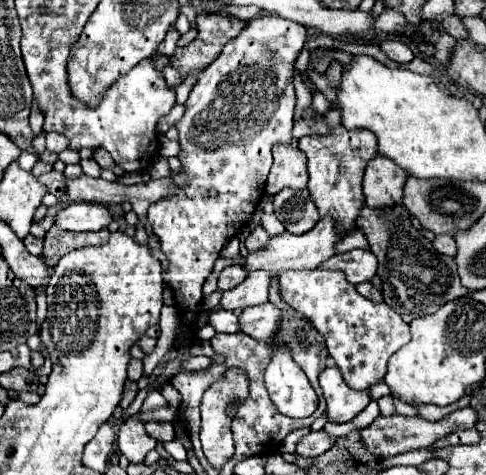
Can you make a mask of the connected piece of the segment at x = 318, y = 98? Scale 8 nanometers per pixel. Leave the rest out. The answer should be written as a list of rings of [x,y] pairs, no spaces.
[[[314,90],[314,98],[312,98],[312,106],[310,108],[314,108],[314,112],[322,116],[330,108],[330,102],[324,98],[324,94],[320,94],[318,90]]]

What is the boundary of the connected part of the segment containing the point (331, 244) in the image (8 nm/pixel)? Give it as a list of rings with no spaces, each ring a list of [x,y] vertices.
[[[324,216],[318,220],[318,224],[300,236],[294,236],[290,232],[284,232],[280,236],[274,236],[270,240],[270,248],[266,248],[266,252],[258,252],[258,254],[248,254],[246,256],[246,264],[244,268],[262,268],[266,272],[272,272],[272,276],[280,270],[310,270],[310,268],[318,268],[318,264],[324,264],[328,258],[332,258],[336,254],[336,244],[340,242],[340,232],[336,230],[336,220],[332,216]]]

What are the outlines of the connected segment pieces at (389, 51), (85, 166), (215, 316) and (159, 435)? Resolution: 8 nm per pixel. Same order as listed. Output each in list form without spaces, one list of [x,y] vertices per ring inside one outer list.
[[[386,40],[386,42],[382,42],[382,44],[380,44],[380,50],[382,50],[390,60],[394,60],[394,62],[398,62],[398,64],[406,64],[406,62],[410,62],[410,60],[414,58],[412,50],[410,50],[404,42],[396,42],[396,40]]]
[[[93,158],[81,160],[80,165],[84,174],[94,178],[100,177],[102,169]]]
[[[216,310],[210,314],[208,322],[214,326],[216,332],[226,332],[226,334],[236,334],[240,332],[240,322],[234,312],[228,310]]]
[[[146,424],[146,432],[158,442],[172,442],[174,440],[174,426],[172,424]]]

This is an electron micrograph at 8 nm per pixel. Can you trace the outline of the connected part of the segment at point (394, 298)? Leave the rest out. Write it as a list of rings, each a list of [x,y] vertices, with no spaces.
[[[402,202],[390,208],[362,206],[356,224],[356,228],[364,232],[372,254],[378,258],[378,276],[382,278],[384,302],[392,306],[402,316],[402,320],[410,322],[418,316],[432,314],[442,304],[456,300],[468,292],[460,284],[454,258],[440,258],[432,242],[428,242],[424,234],[412,226],[410,214]]]

